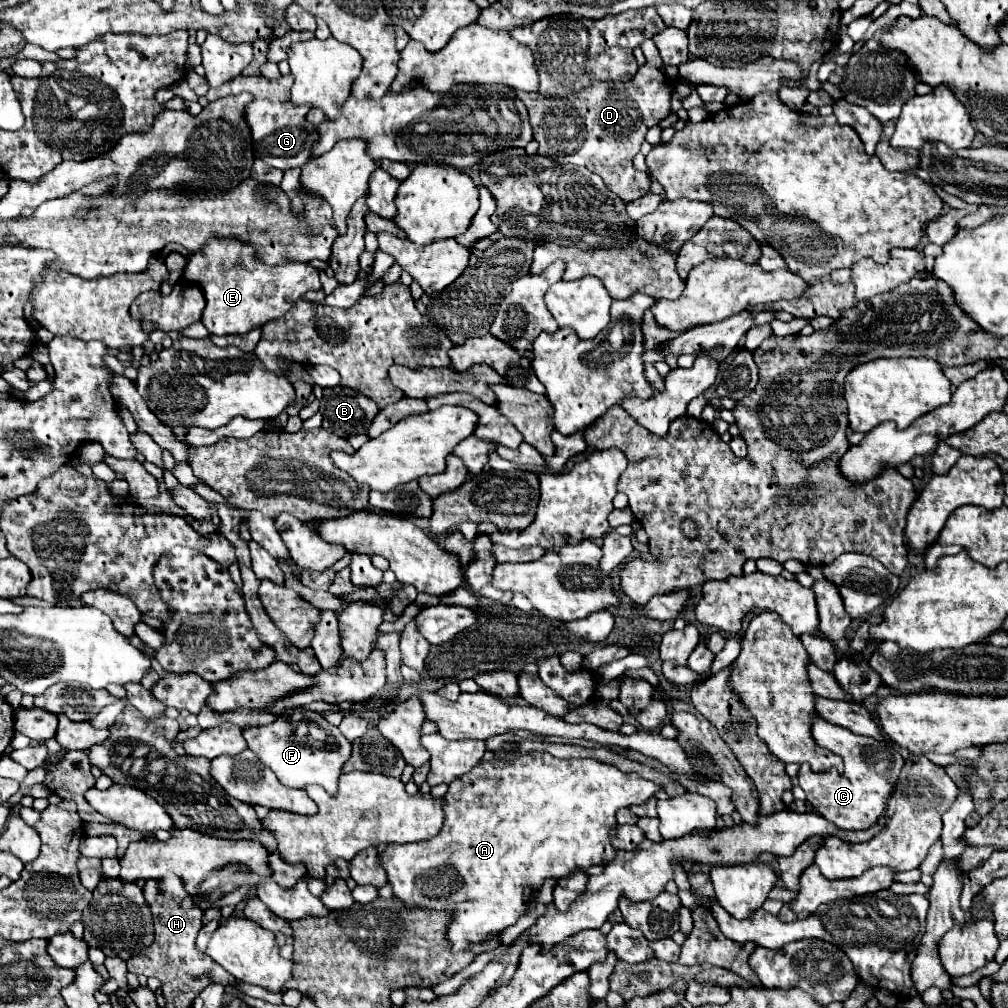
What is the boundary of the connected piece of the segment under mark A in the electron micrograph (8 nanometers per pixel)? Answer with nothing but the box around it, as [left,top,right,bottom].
[378,751,660,953]

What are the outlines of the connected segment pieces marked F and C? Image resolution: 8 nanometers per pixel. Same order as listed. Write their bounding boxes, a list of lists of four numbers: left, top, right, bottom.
[[244,707,350,793],[798,715,902,831]]

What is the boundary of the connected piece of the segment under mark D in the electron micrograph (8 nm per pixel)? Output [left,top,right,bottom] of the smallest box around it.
[516,39,670,203]

